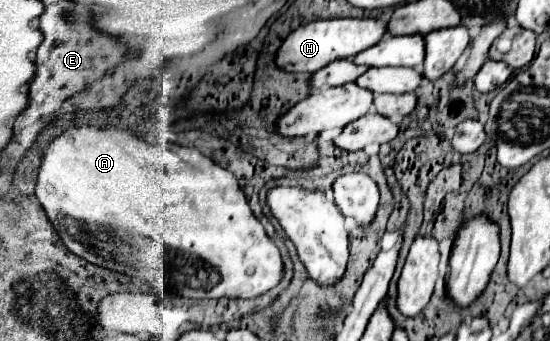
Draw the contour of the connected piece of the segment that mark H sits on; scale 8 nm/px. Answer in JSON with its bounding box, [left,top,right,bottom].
[275,19,385,73]

